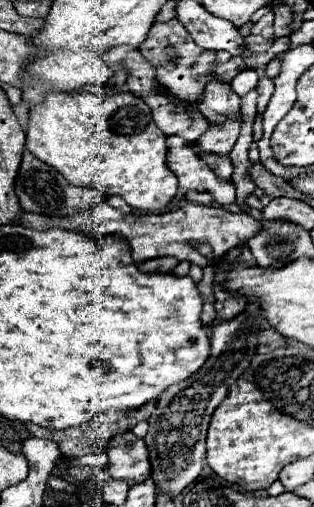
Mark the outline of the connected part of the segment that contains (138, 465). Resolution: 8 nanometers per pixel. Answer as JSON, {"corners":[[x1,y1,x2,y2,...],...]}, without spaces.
{"corners":[[131,431,115,435,107,445,109,467,107,473,113,479,131,479,133,483,145,481,151,471,149,453,141,437]]}

